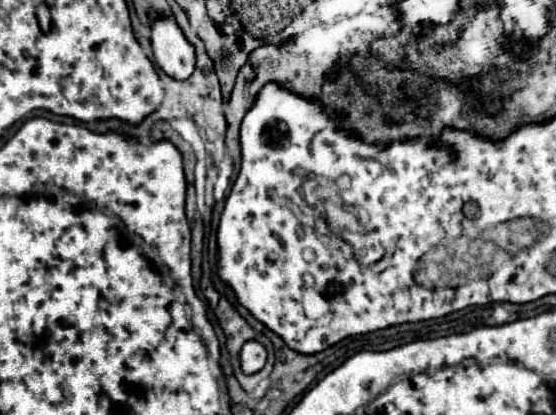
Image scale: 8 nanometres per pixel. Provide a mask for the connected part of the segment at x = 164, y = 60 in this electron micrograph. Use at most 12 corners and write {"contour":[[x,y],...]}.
{"contour":[[176,19],[152,23],[158,67],[172,79],[194,73],[194,45]]}

